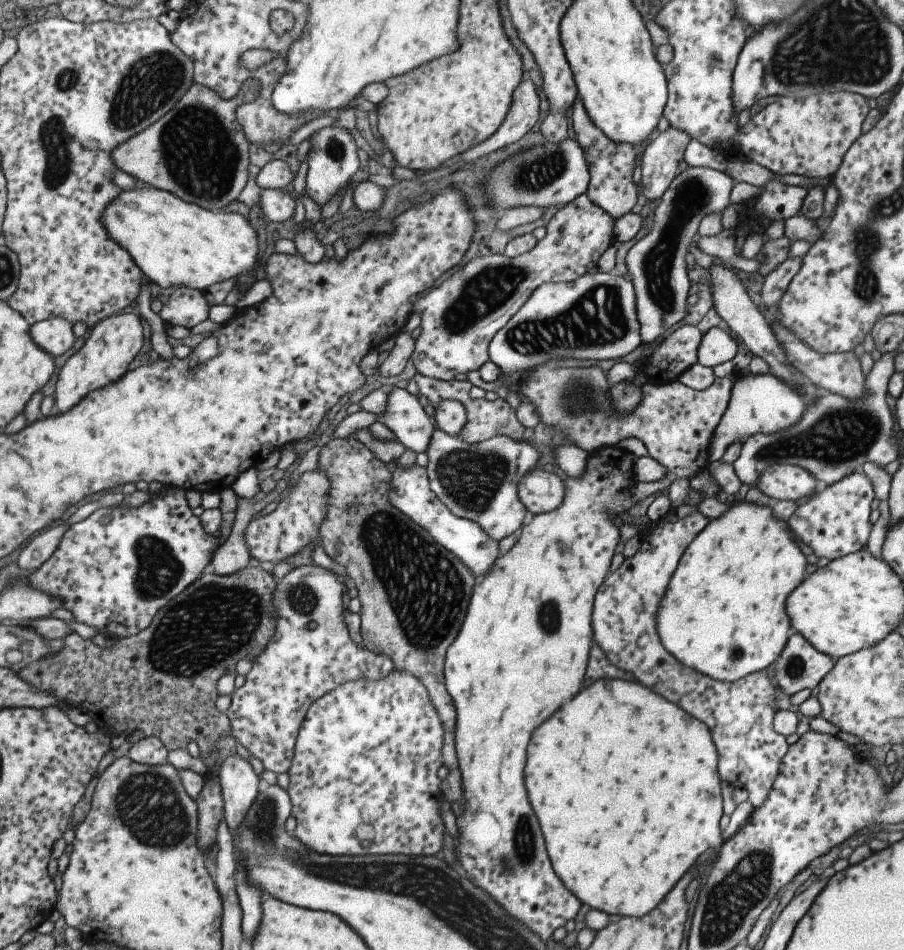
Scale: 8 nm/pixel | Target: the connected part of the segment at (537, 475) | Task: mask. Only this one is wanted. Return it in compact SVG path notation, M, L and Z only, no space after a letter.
M534 468L526 472L517 483L517 498L529 512L541 514L557 508L563 500L563 484L553 474L542 469Z

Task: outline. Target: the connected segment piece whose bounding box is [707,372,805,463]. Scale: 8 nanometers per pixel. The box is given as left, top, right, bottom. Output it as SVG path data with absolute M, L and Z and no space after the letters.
M739 372L739 374L741 375L731 378L732 385L730 386L730 397L727 408L721 415L720 422L713 429L710 445L708 446L708 463L719 460L724 450L732 442L737 440L742 441L744 438L756 435L757 433L769 434L780 431L781 429L794 425L803 414L805 405L804 398L791 383L776 377L773 373L747 373L747 375L743 375Z

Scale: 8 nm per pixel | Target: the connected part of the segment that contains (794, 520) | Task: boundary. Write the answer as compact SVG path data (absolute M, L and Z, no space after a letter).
M860 470L853 471L833 484L821 486L785 522L794 536L811 548L816 561L832 561L865 548L872 525L868 516L871 508L869 503L873 498L873 486L869 478Z

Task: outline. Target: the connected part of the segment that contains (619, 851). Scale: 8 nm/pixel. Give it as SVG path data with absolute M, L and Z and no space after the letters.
M595 680L593 684L577 692L567 704L557 708L557 712L553 712L553 716L549 716L549 720L545 720L537 730L533 730L533 736L529 738L529 744L525 748L527 798L531 810L539 820L547 846L547 856L555 874L565 888L575 894L583 904L603 911L613 918L618 915L639 918L659 904L659 900L675 886L675 882L683 876L683 872L695 862L699 854L703 854L707 848L715 850L720 846L723 841L719 831L719 818L722 815L721 788L717 776L717 754L711 738L705 724L693 720L693 716L685 714L675 704L667 702L659 694L633 680Z

